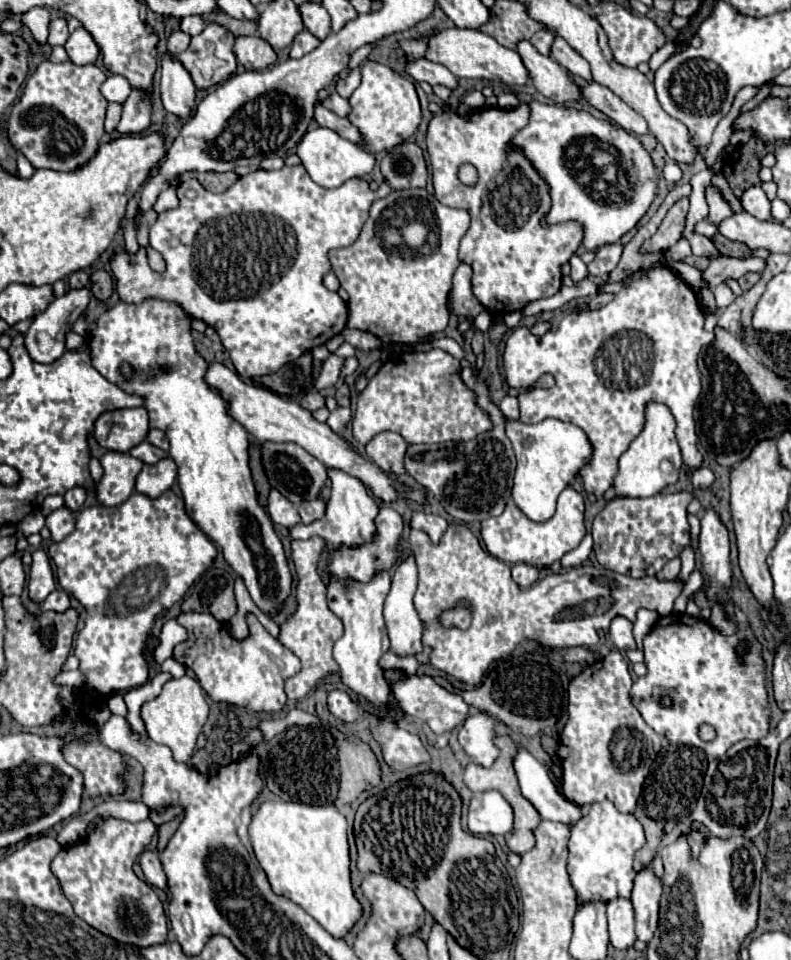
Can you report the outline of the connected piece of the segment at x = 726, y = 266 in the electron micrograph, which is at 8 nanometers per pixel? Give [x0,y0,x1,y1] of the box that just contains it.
[703,257,765,289]

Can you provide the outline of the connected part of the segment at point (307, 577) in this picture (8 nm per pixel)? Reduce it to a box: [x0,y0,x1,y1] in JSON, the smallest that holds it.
[279,537,343,701]

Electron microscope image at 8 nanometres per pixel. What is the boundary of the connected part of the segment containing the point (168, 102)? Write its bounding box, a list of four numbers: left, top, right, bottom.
[159,53,195,117]

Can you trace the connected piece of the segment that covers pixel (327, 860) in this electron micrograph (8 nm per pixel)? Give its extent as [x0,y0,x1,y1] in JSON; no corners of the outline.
[249,801,363,939]

